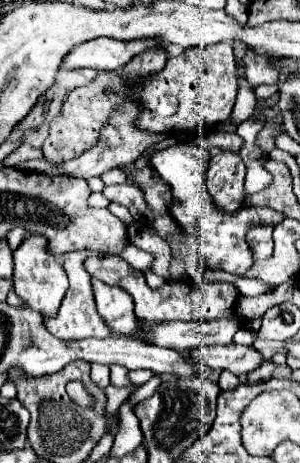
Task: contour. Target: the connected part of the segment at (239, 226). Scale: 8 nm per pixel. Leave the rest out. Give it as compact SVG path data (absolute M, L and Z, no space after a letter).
M175 145L163 151L153 153L151 157L151 167L159 173L159 177L171 187L173 201L169 205L171 217L177 221L177 225L191 233L197 235L207 243L205 249L205 261L211 269L223 269L227 273L243 277L249 267L253 265L253 255L251 249L245 241L245 233L251 221L262 225L276 226L283 221L281 213L269 207L241 207L235 213L223 213L215 207L211 201L211 195L205 189L205 171L209 165L209 151L205 147L197 145Z

